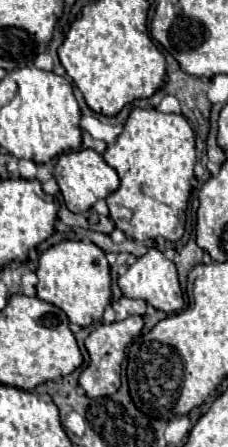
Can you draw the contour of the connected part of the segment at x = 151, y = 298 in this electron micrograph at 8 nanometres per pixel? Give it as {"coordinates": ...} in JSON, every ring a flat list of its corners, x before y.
{"coordinates":[[149,249,143,257,139,257,121,277,119,277,119,287,123,291,125,297,131,299,143,299,149,305,153,305,159,311,165,313,175,313,181,311,181,307,185,305,183,301,183,291,179,285,179,277,177,277,177,267,173,261,169,261,159,249]]}

